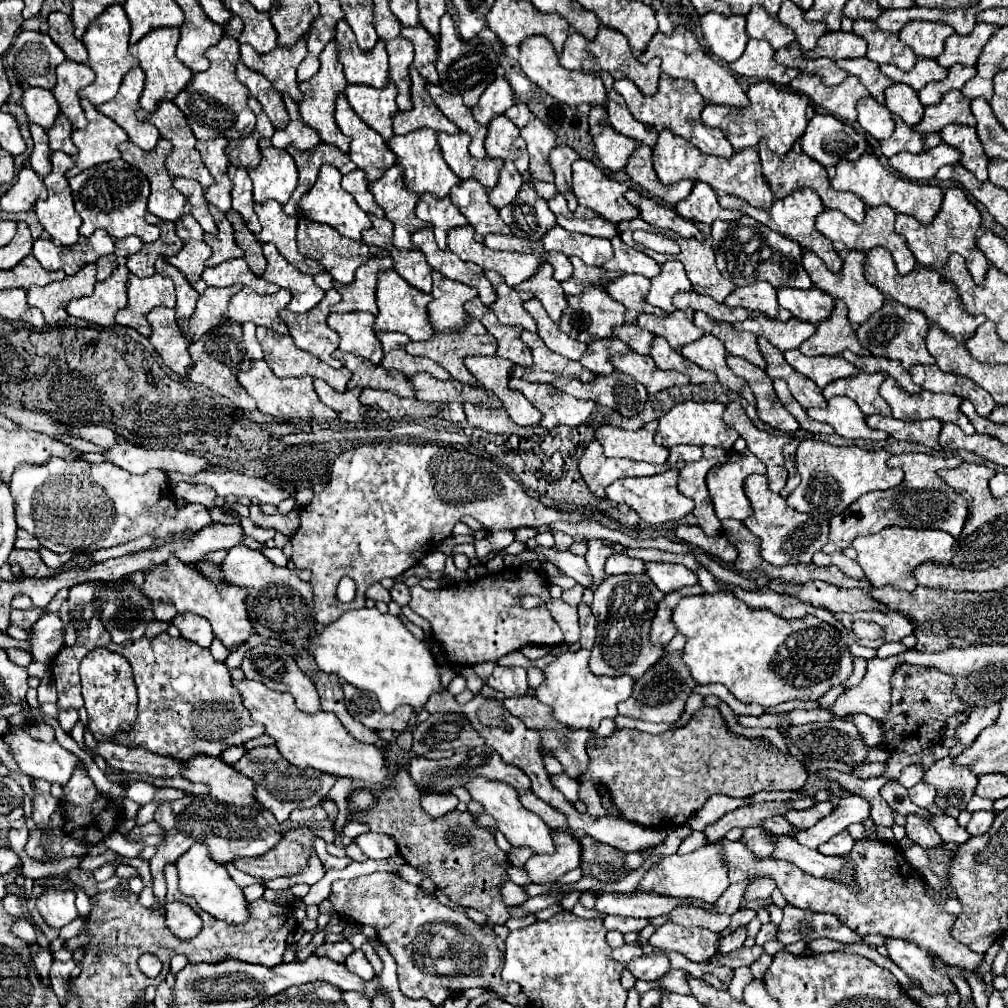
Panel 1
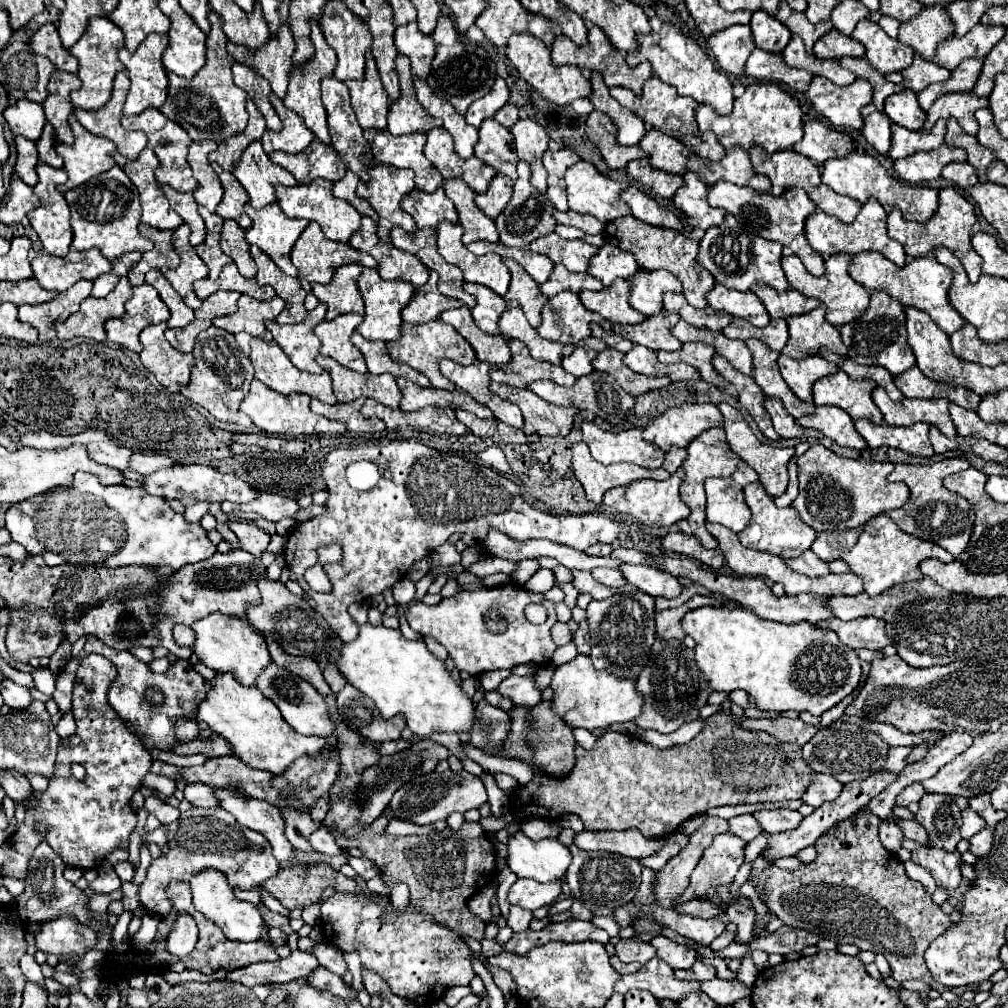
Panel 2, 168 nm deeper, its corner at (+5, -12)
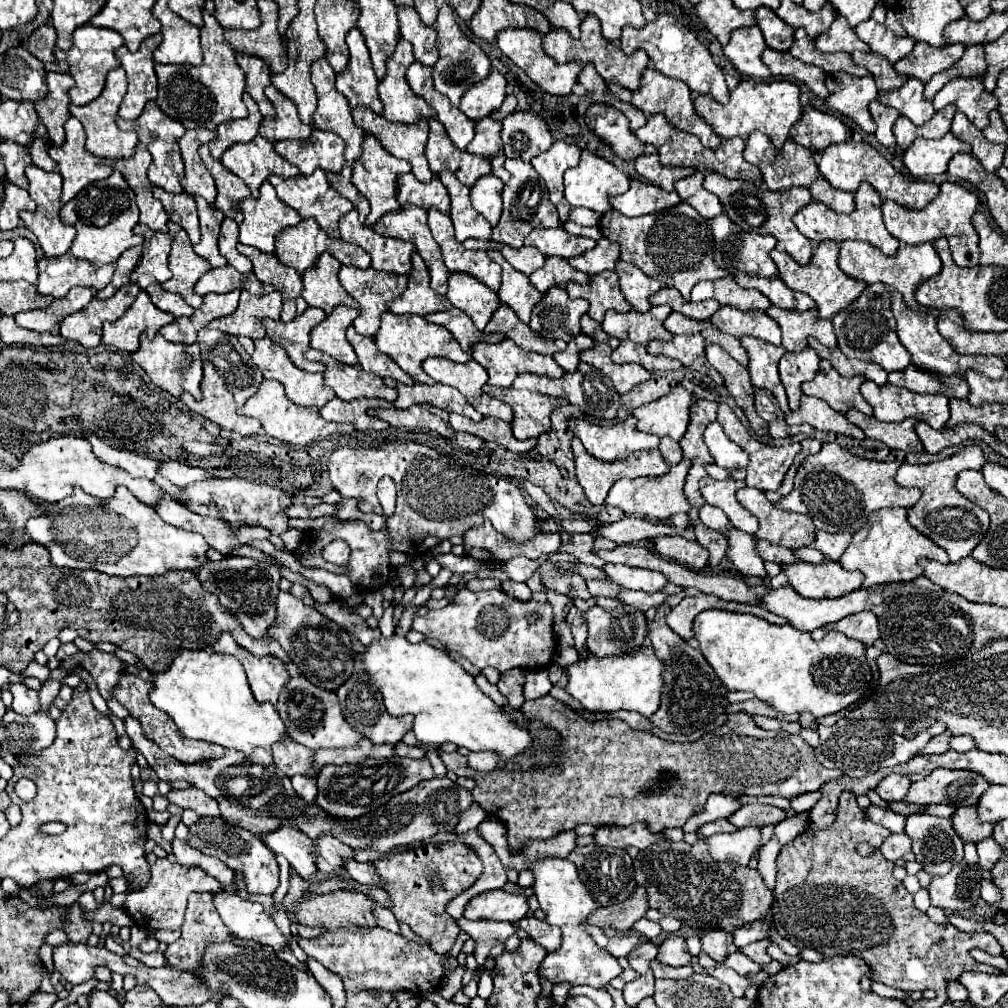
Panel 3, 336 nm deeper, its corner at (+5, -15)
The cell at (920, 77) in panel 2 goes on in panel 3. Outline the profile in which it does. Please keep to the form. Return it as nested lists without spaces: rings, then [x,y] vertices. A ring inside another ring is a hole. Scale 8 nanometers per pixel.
[[[916,43],[916,47],[906,57],[894,63],[894,69],[898,73],[916,77],[922,83],[926,83],[938,71],[952,67],[952,63],[956,63],[962,57],[962,53],[964,53],[962,43],[944,47],[930,47],[928,43]]]

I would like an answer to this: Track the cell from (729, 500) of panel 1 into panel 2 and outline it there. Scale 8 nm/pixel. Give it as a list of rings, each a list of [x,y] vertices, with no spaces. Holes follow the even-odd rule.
[[[740,460],[732,476],[708,478],[704,482],[706,498],[708,498],[706,504],[708,522],[722,524],[732,532],[742,532],[750,520],[750,510],[744,504],[742,490],[750,482],[758,482],[758,474],[744,460]]]

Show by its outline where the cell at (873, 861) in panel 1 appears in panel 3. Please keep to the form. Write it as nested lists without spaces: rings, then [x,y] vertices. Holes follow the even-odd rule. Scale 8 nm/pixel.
[[[842,791],[838,799],[836,819],[826,829],[804,831],[792,843],[788,843],[788,853],[778,855],[776,865],[776,885],[774,885],[774,907],[772,907],[772,921],[776,931],[788,939],[798,949],[812,947],[824,957],[836,955],[856,955],[862,957],[870,969],[874,971],[876,981],[912,991],[936,989],[938,997],[946,1001],[946,983],[958,981],[964,971],[980,971],[993,975],[1001,974],[998,969],[976,962],[969,951],[974,948],[985,949],[991,955],[1002,955],[1000,943],[990,933],[962,933],[952,925],[936,925],[928,919],[926,913],[918,911],[912,903],[912,895],[906,887],[892,877],[892,863],[882,857],[878,847],[890,835],[890,831],[882,825],[870,823],[862,809],[856,803],[854,793]],[[858,843],[870,843],[876,847],[876,853],[870,857],[860,857],[856,851]]]

